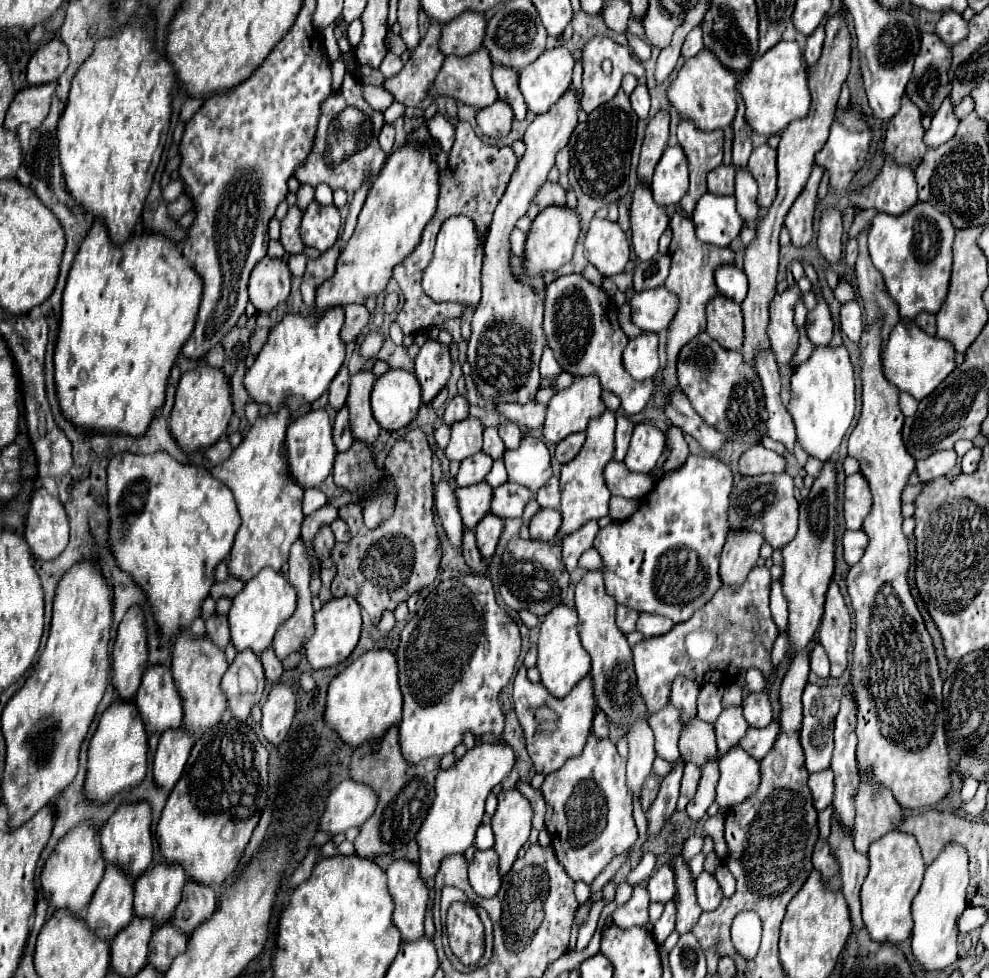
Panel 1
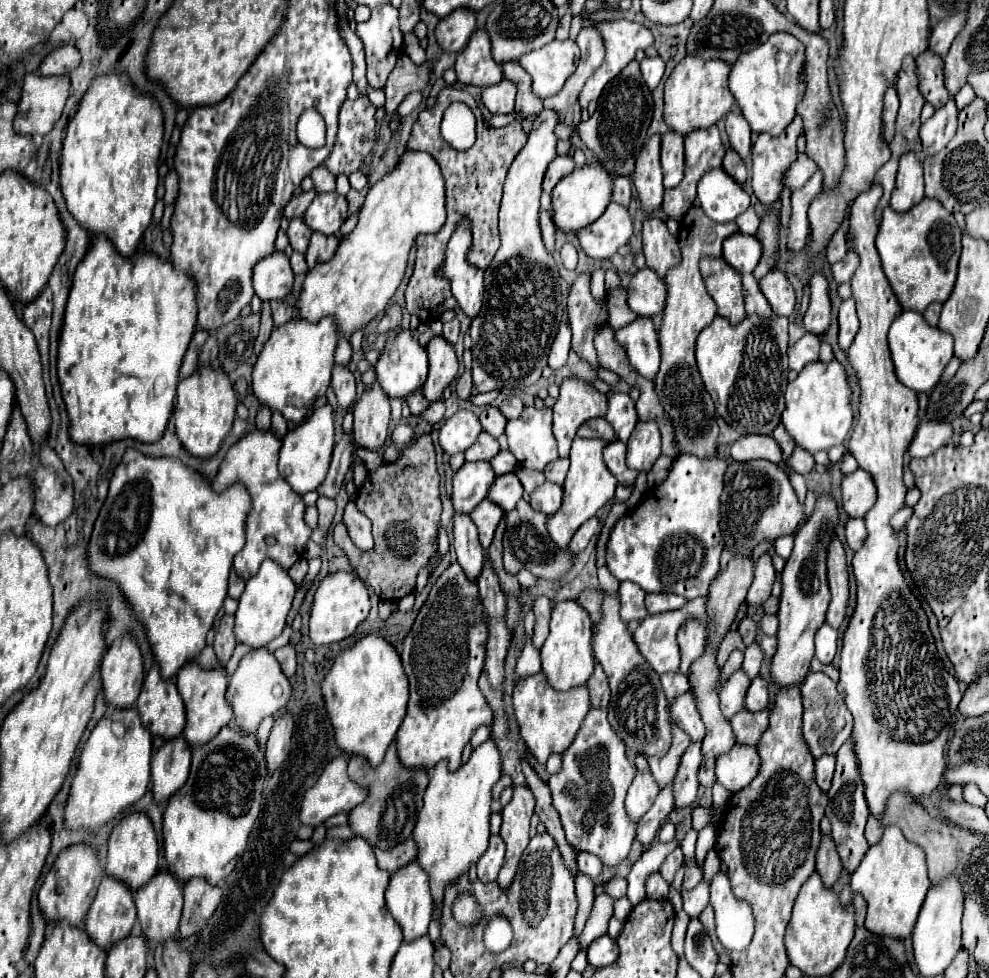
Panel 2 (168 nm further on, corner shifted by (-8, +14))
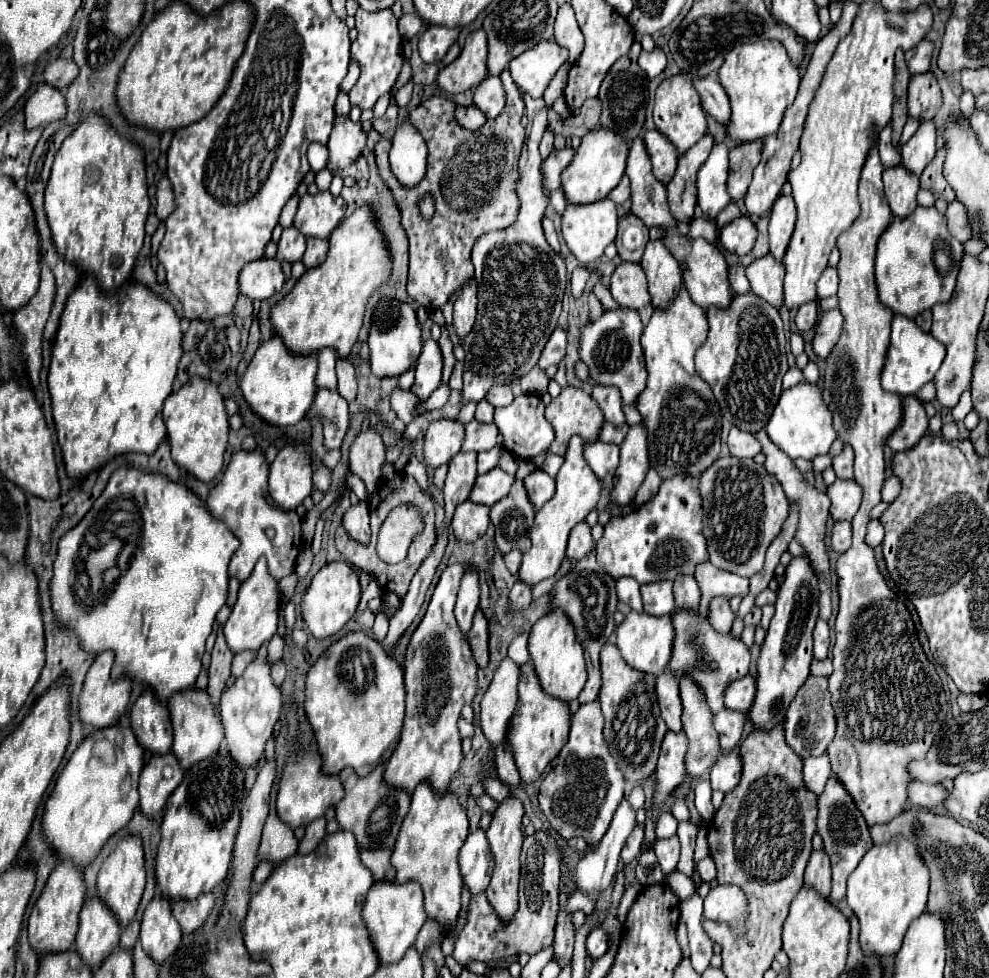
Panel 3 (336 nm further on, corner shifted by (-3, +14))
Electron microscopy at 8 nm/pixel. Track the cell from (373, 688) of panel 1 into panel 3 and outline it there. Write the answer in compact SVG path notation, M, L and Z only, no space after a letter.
M349 633L333 643L309 669L305 713L317 737L317 745L323 757L323 771L337 775L343 767L353 767L355 773L363 777L371 773L379 763L385 763L397 745L405 713L403 669L391 655L387 655L379 641L365 633Z

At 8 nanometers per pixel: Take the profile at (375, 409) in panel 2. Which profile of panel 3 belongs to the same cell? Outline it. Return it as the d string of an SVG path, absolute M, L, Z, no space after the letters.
M373 427L361 429L349 447L349 469L351 473L359 475L365 481L367 493L375 493L381 481L383 463L385 463L385 445L381 441L381 435Z

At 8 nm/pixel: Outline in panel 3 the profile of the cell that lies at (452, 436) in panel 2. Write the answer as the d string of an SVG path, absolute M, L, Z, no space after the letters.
M437 419L427 427L423 455L431 469L451 461L461 451L465 439L465 425L455 419Z

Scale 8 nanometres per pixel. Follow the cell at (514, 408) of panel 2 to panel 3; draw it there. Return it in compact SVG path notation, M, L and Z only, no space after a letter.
M495 385L491 387L491 391L487 393L487 401L493 405L493 407L507 407L511 405L513 401L513 393L507 385Z

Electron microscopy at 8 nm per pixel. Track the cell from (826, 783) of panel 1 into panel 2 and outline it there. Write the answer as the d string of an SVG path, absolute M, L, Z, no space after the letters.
M824 755L824 757L816 759L814 779L816 779L818 787L820 787L824 793L830 789L832 775L834 775L834 763L836 763L836 757L834 757L834 755Z

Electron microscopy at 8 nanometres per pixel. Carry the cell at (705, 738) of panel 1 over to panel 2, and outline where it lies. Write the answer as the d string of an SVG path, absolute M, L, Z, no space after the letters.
M690 691L678 695L670 703L670 715L672 721L692 739L692 741L702 741L704 739L704 723L700 721L700 713L696 709L696 701Z

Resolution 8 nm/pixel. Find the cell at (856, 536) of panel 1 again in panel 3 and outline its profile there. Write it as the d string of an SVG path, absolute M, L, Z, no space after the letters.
M839 521L835 523L833 531L831 531L831 545L837 553L845 553L845 549L851 545L851 523L849 521Z

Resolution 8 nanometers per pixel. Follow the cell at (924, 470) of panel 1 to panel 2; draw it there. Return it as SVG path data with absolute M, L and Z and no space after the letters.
M920 421L918 431L908 445L910 457L928 457L942 445L946 445L948 437L952 435L952 425L948 421Z

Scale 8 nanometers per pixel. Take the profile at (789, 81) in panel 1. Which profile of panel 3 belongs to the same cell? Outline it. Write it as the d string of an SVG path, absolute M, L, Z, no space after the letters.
M761 41L751 45L737 45L727 53L725 63L719 69L719 81L731 101L731 125L729 135L739 141L761 141L777 133L785 109L795 99L799 87L799 69L787 57L787 51L779 41Z

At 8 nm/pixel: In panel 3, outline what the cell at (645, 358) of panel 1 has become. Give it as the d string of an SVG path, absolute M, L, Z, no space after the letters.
M635 309L605 311L599 321L589 323L581 333L581 359L589 365L591 381L597 385L615 385L621 389L623 405L635 403L647 385L647 367L641 347L643 325Z

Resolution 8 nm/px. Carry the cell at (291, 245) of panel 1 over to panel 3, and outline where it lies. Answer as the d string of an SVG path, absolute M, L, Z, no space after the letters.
M295 227L283 229L283 235L279 239L277 259L293 263L293 261L301 261L303 253L305 253L305 235Z

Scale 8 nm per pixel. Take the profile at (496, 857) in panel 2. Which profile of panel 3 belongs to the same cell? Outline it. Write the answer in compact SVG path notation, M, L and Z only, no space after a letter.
M477 829L467 837L459 853L459 865L463 881L471 889L471 893L483 893L493 873L493 853L489 849L487 835L483 829Z

